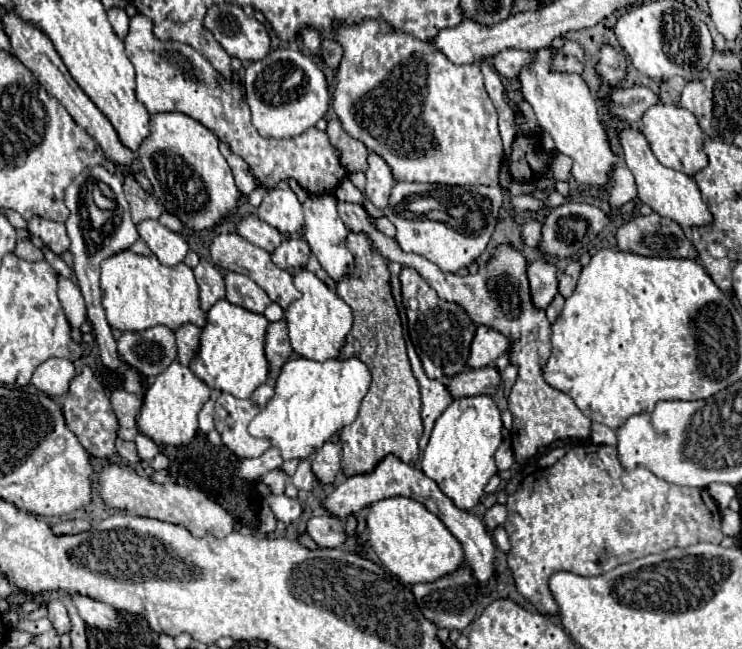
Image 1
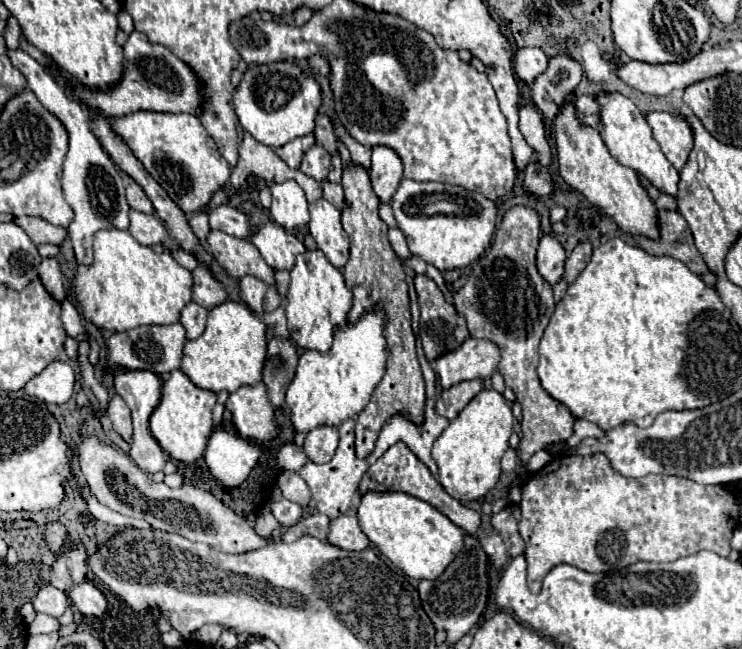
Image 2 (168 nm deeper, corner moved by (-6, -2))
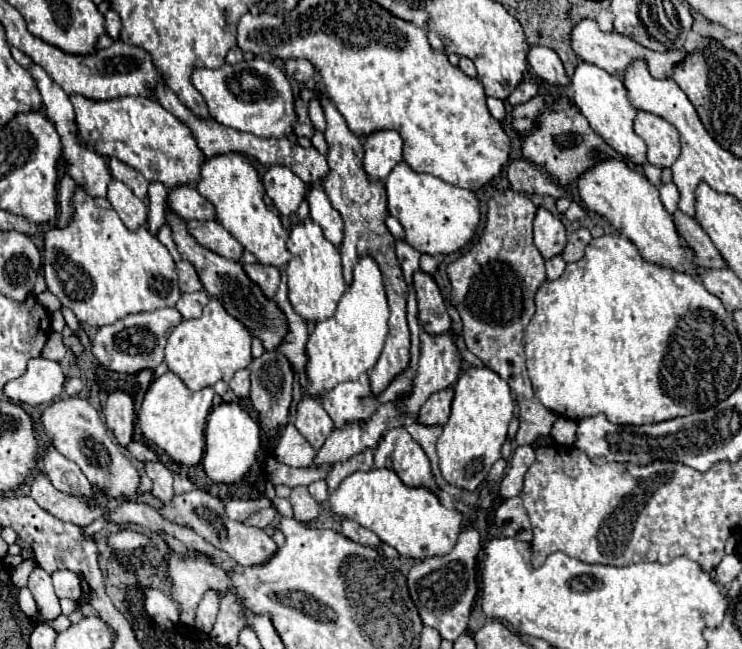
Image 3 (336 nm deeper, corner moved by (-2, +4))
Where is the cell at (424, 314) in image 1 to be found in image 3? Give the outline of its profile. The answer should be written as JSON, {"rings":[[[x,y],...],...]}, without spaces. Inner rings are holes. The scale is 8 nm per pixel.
{"rings":[[[418,270],[414,274],[414,288],[418,298],[418,320],[428,334],[444,334],[450,330],[450,316],[446,312],[442,294],[430,274]]]}

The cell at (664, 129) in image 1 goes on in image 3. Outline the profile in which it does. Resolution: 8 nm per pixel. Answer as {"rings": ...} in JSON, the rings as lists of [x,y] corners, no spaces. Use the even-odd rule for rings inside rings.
{"rings":[[[640,110],[634,118],[634,132],[646,142],[646,158],[650,164],[658,168],[670,168],[674,164],[680,154],[680,140],[678,130],[670,122]]]}

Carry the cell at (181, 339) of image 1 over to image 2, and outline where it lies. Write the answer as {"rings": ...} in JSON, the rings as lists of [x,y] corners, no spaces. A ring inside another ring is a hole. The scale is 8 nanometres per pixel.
{"rings":[[[190,302],[190,306],[184,308],[180,324],[186,328],[186,338],[188,340],[196,340],[196,336],[200,336],[204,332],[206,316],[208,316],[208,310],[198,306],[196,302]]]}

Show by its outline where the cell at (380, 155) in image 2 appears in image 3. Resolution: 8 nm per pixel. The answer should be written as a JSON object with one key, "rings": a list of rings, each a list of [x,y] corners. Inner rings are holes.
{"rings":[[[376,130],[364,142],[364,170],[372,180],[384,180],[402,160],[402,138],[396,130]]]}

